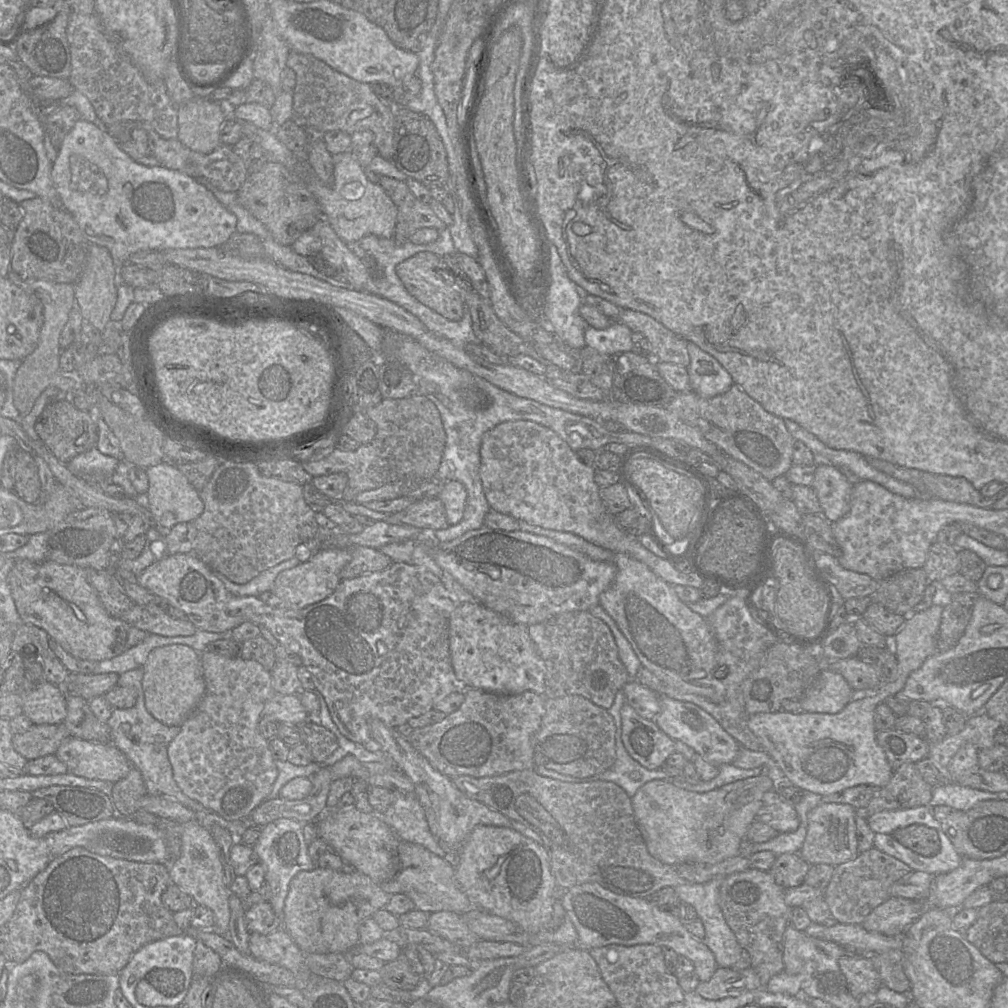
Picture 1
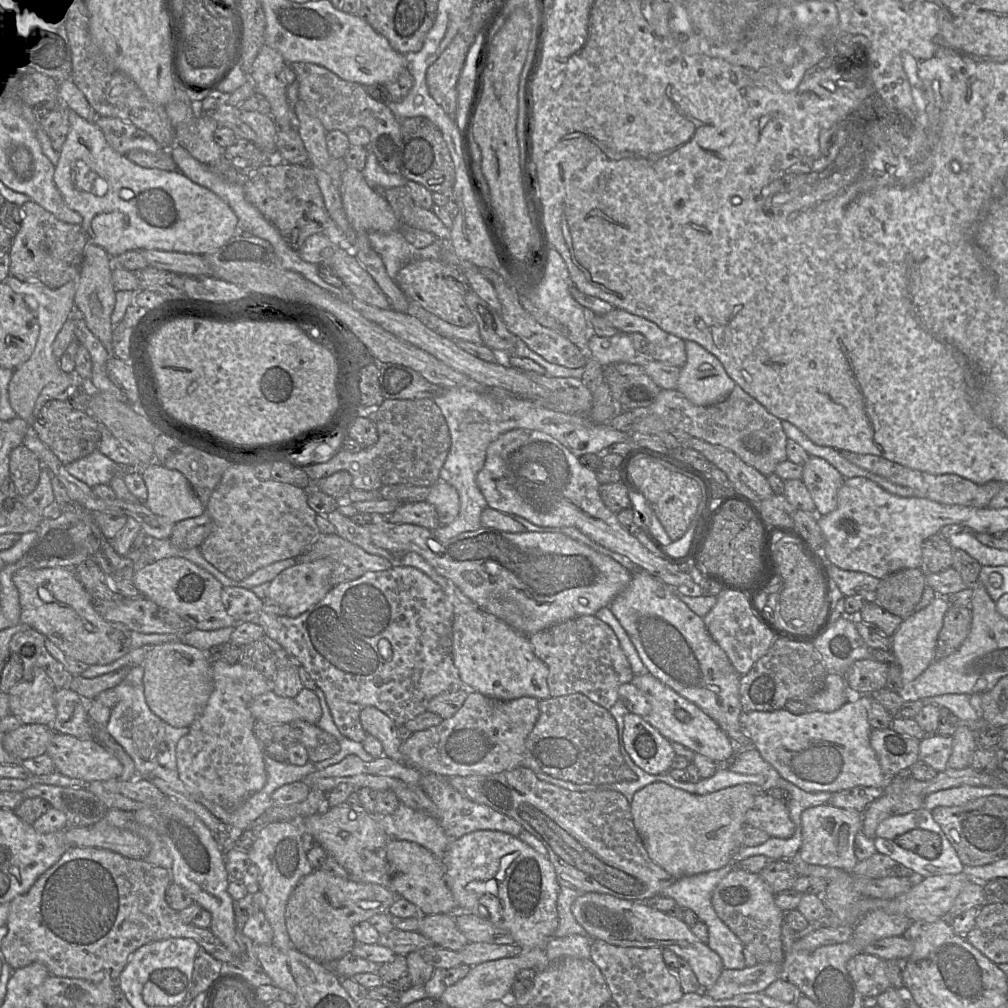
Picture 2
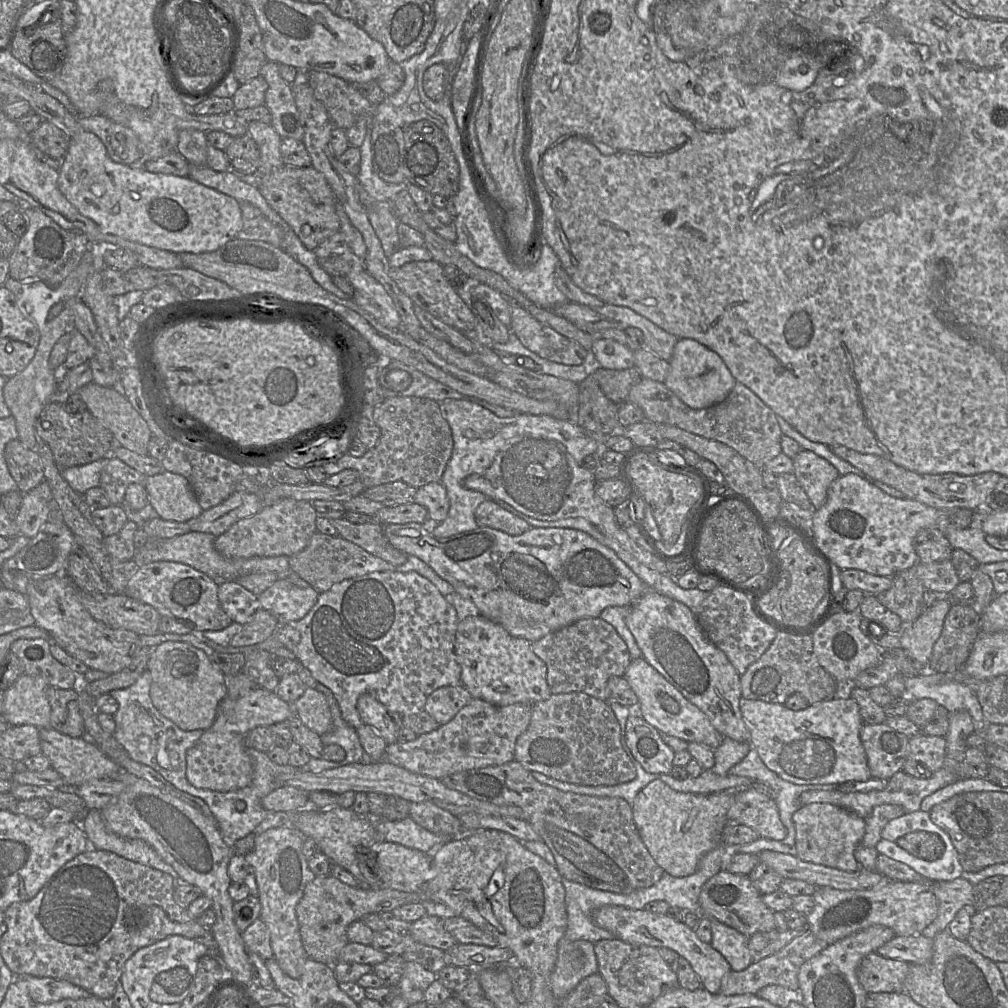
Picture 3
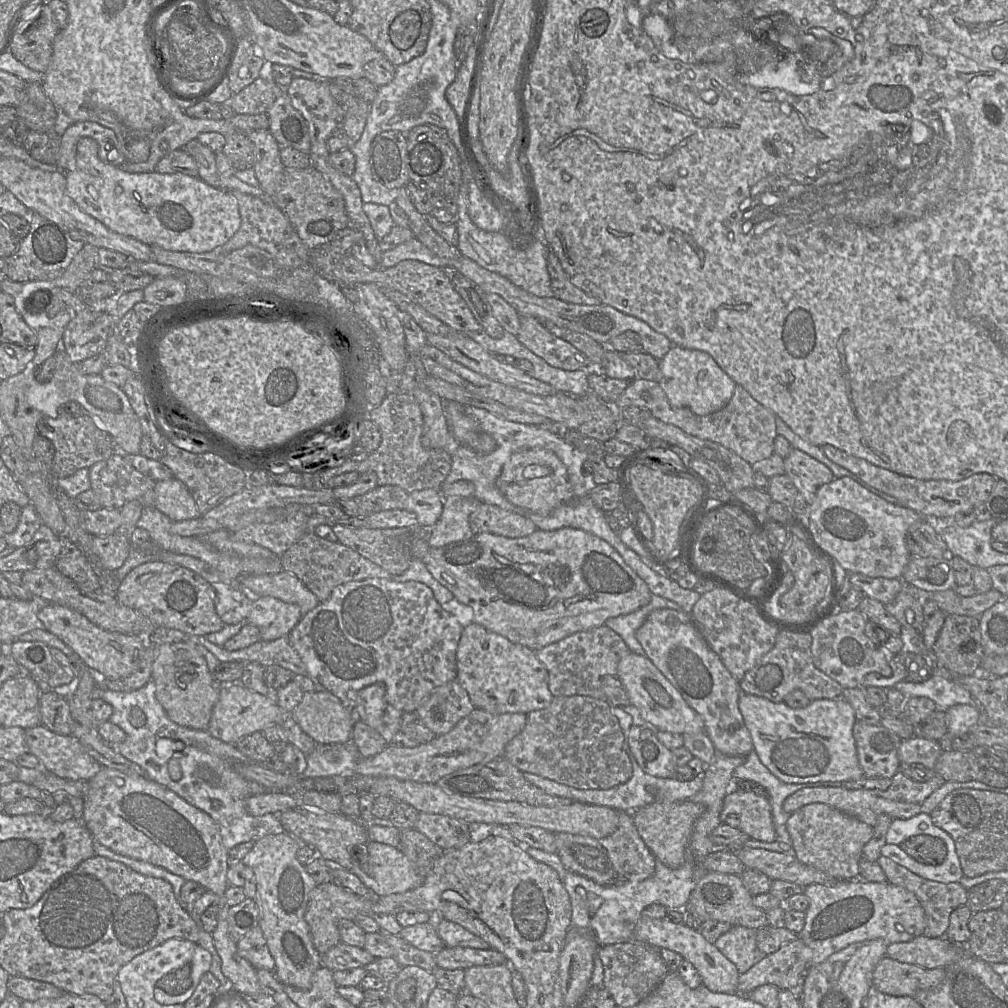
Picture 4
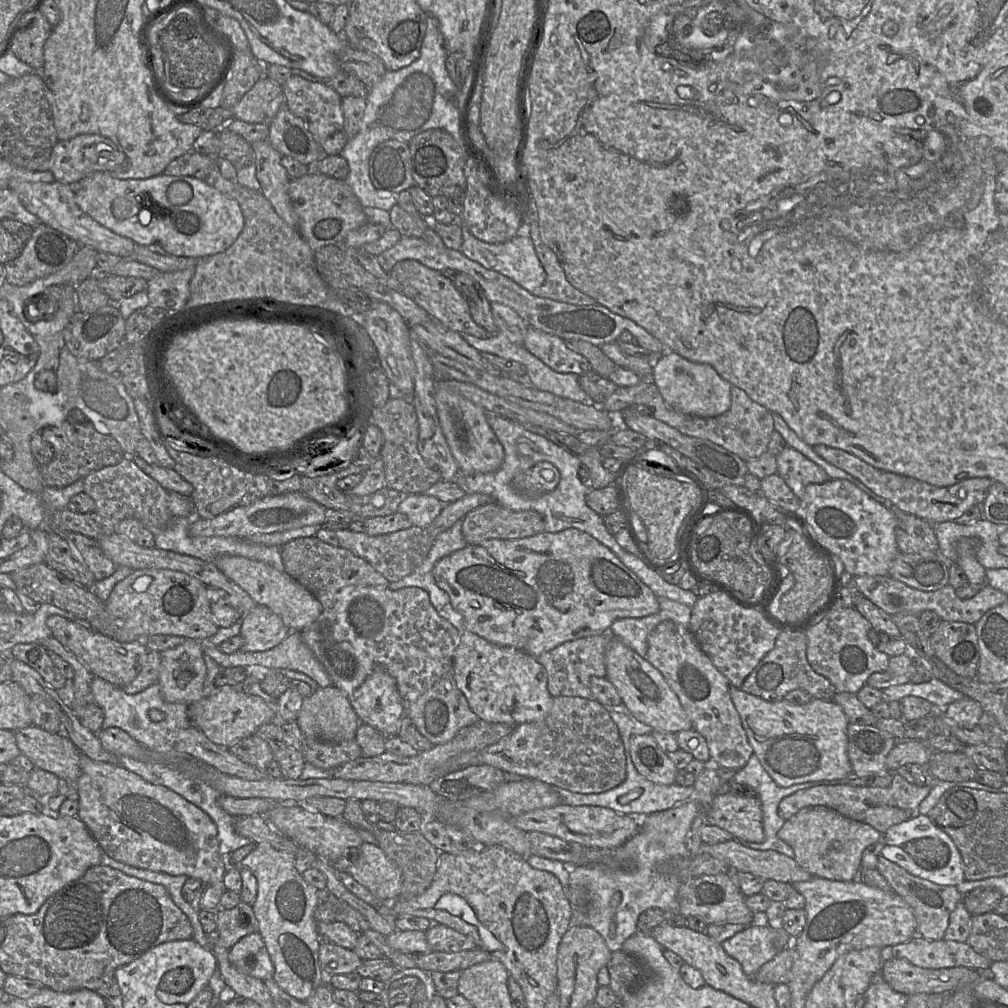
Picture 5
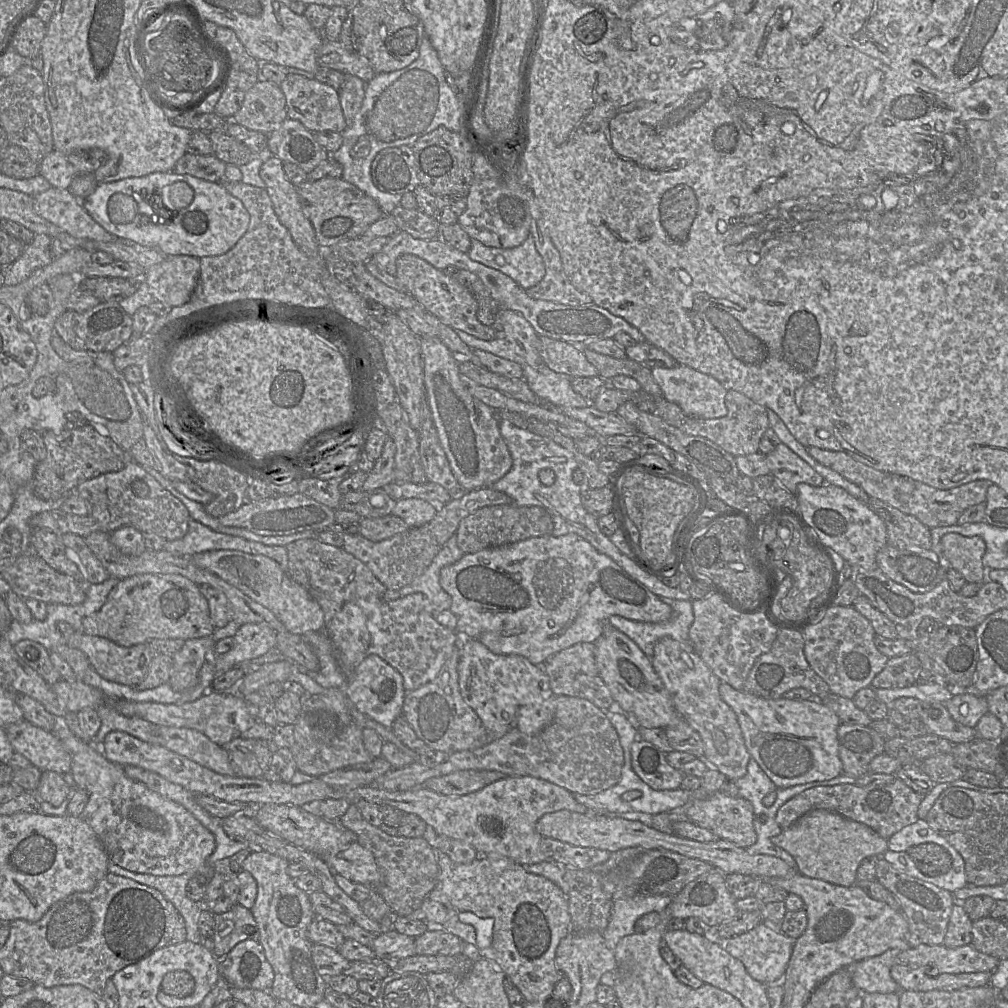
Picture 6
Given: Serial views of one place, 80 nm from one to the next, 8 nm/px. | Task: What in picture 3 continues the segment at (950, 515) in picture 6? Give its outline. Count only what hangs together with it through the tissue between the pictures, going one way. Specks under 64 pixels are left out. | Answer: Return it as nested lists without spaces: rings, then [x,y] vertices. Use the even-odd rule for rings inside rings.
[[[845,446],[828,447],[838,457],[849,462],[872,479],[901,491],[905,498],[916,500],[937,509],[970,509],[974,511],[979,505],[987,501],[1001,479],[1001,475],[995,472],[967,476],[955,473],[921,474],[899,466],[880,455],[861,453]]]

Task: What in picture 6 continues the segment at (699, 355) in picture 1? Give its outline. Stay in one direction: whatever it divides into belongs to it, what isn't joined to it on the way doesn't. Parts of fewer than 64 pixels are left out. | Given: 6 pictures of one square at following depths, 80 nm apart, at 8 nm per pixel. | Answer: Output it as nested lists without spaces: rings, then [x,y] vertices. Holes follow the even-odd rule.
[[[681,364],[672,368],[654,366],[652,375],[661,388],[663,397],[667,401],[677,404],[687,416],[713,419],[724,417],[727,414],[728,409],[725,403],[727,390],[714,377]]]

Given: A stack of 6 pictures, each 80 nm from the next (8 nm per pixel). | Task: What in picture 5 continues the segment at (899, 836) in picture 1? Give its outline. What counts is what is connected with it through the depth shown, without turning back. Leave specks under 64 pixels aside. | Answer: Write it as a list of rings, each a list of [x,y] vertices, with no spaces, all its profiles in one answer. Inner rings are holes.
[[[932,837],[918,838],[903,844],[901,848],[926,870],[944,869],[950,858],[950,847]]]

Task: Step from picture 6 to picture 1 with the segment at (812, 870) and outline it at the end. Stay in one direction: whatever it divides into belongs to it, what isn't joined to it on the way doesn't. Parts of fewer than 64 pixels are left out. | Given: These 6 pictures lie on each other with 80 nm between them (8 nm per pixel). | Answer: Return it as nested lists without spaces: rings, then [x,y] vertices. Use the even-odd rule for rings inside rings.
[[[821,803],[809,811],[807,834],[800,856],[811,866],[828,864],[833,867],[853,860],[859,854],[856,836],[857,811],[849,804]]]

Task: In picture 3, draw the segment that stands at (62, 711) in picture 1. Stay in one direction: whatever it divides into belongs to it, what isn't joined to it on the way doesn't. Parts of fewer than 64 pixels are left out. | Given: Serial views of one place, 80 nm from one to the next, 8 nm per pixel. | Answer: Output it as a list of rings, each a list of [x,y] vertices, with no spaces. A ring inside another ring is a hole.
[[[22,674],[4,691],[2,715],[11,726],[33,725],[37,728],[49,727],[51,706],[47,698],[48,683],[41,676]]]

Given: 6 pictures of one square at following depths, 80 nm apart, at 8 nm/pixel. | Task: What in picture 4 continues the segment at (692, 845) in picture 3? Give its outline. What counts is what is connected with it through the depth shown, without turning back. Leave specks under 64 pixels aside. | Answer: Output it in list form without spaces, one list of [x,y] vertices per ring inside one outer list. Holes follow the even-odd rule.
[[[690,800],[672,804],[653,802],[635,811],[632,817],[641,839],[654,857],[667,867],[677,869],[685,862],[693,826],[702,812],[703,806]]]

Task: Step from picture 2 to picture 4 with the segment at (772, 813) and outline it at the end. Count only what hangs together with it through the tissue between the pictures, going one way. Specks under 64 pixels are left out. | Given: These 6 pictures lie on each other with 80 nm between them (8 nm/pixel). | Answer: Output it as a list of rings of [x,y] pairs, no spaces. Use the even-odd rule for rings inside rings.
[[[728,792],[723,799],[720,821],[722,824],[740,830],[752,840],[773,842],[776,839],[772,821],[772,808],[768,797],[752,792]]]

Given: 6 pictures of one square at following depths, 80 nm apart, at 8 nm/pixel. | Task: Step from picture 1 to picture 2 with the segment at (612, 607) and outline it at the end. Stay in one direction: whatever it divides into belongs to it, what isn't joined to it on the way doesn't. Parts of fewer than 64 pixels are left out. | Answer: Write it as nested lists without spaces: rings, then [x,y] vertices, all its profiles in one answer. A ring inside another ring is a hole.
[[[644,569],[631,573],[629,584],[608,607],[626,630],[647,672],[694,703],[716,723],[726,722],[729,729],[742,728],[741,675],[713,640],[703,618],[677,597],[672,586]]]

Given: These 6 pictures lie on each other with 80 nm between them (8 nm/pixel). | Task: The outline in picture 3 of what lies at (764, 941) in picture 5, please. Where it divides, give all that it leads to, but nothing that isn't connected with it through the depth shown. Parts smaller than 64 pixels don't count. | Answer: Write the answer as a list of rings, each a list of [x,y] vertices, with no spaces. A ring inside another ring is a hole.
[[[709,919],[712,932],[710,945],[726,959],[731,970],[743,971],[754,963],[748,948],[749,937],[717,919]]]

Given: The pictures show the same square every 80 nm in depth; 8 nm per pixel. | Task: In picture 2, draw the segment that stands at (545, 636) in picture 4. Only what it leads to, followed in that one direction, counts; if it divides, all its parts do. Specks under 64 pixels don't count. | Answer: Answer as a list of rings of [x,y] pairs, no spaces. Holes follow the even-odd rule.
[[[377,517],[369,524],[374,545],[393,554],[416,552],[440,575],[451,580],[479,609],[496,616],[517,632],[531,636],[553,625],[579,617],[595,615],[629,584],[632,573],[614,559],[562,533],[509,533],[481,526],[478,530],[440,540],[432,530],[414,524],[394,524]]]

